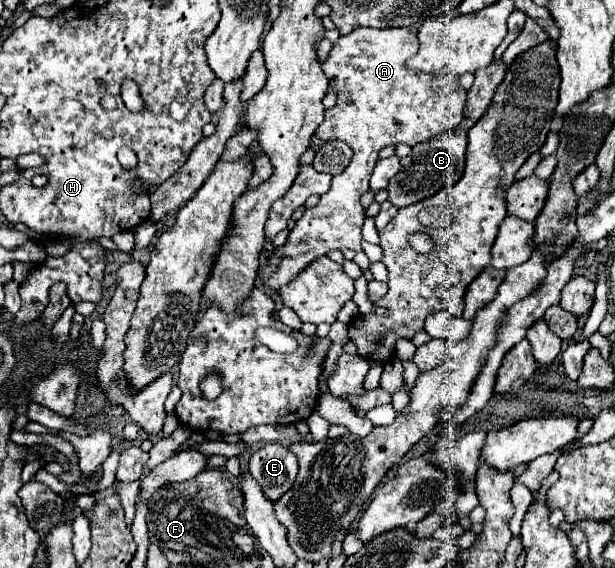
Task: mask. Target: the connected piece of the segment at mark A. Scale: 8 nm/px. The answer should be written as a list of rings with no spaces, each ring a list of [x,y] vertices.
[[[358,27],[356,31],[342,35],[338,43],[332,47],[326,65],[322,65],[326,77],[330,79],[332,89],[338,93],[338,101],[332,109],[324,113],[324,121],[316,129],[316,137],[322,141],[344,141],[352,151],[354,159],[350,165],[332,179],[332,187],[320,197],[318,205],[306,209],[304,215],[296,221],[296,227],[288,233],[288,241],[284,247],[274,251],[264,267],[264,283],[268,289],[278,291],[284,283],[288,283],[296,273],[300,273],[308,263],[326,255],[332,249],[354,249],[356,256],[353,261],[361,268],[362,274],[370,266],[368,257],[362,250],[362,223],[364,223],[364,207],[360,205],[362,193],[368,189],[368,181],[372,169],[378,161],[378,153],[386,145],[416,145],[420,141],[428,141],[440,133],[456,129],[464,119],[464,103],[466,91],[460,85],[460,77],[432,77],[420,71],[410,71],[406,61],[414,57],[418,49],[416,31],[402,27],[402,29],[364,29]]]

